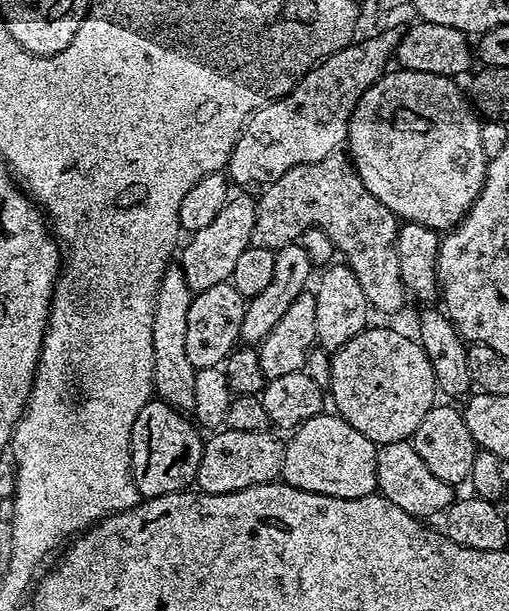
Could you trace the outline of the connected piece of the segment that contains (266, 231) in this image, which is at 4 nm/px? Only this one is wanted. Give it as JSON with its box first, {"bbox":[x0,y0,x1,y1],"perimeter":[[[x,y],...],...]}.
{"bbox":[253,153,405,315],"perimeter":[[[336,153],[309,165],[297,165],[268,182],[266,187],[267,192],[257,199],[253,238],[256,244],[278,249],[296,242],[310,227],[316,227],[333,241],[342,262],[353,269],[353,277],[357,277],[357,285],[361,285],[361,293],[365,293],[372,312],[395,315],[402,309],[405,288],[395,248],[400,220],[365,189],[354,163],[346,154]]]}

